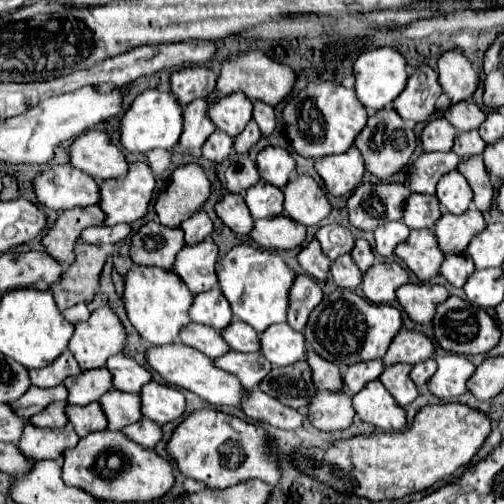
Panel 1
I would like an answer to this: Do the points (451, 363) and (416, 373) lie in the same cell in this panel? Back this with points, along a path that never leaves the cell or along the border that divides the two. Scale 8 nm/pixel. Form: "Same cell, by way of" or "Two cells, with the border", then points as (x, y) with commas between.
Two cells, with the border (427, 390), (429, 380), (432, 379), (438, 368), (437, 361), (435, 360)

